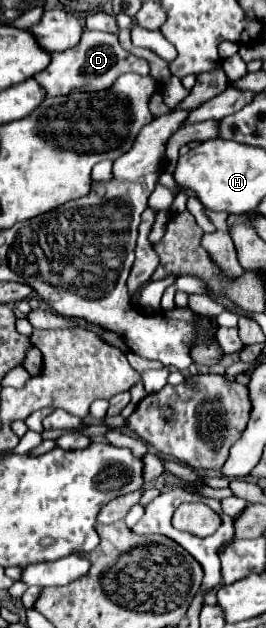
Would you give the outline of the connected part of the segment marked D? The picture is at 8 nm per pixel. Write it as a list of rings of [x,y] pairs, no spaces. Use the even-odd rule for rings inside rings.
[[[85,31],[77,47],[69,51],[53,53],[51,65],[45,71],[37,73],[35,79],[45,87],[47,97],[59,97],[59,95],[69,95],[71,91],[85,89],[85,87],[89,87],[91,91],[109,89],[121,73],[129,73],[129,71],[135,71],[139,75],[149,75],[149,63],[121,49],[117,35],[105,33],[105,31]]]

